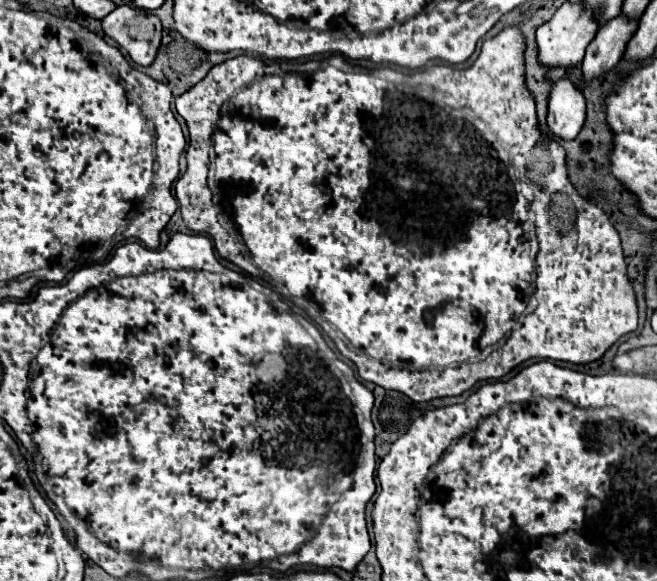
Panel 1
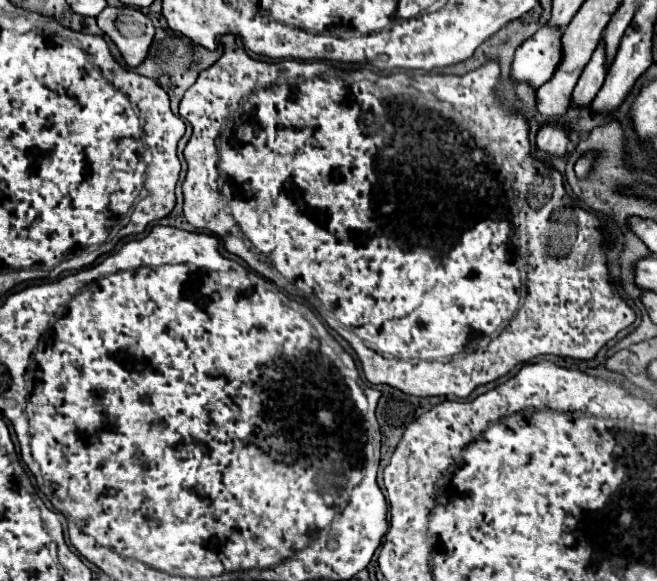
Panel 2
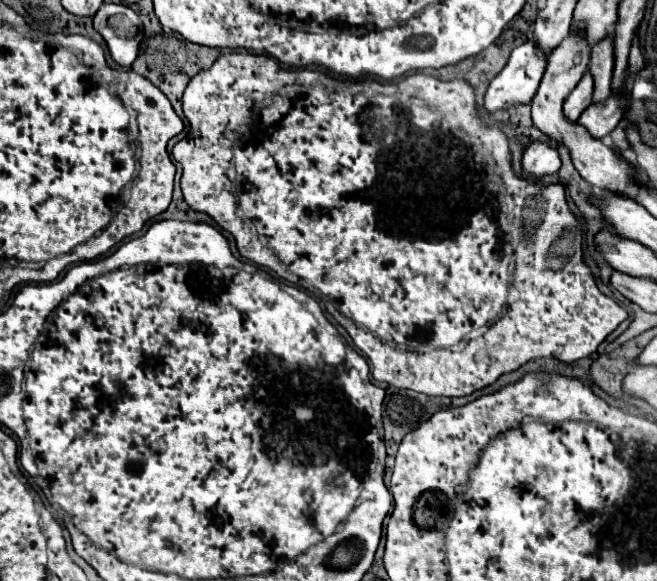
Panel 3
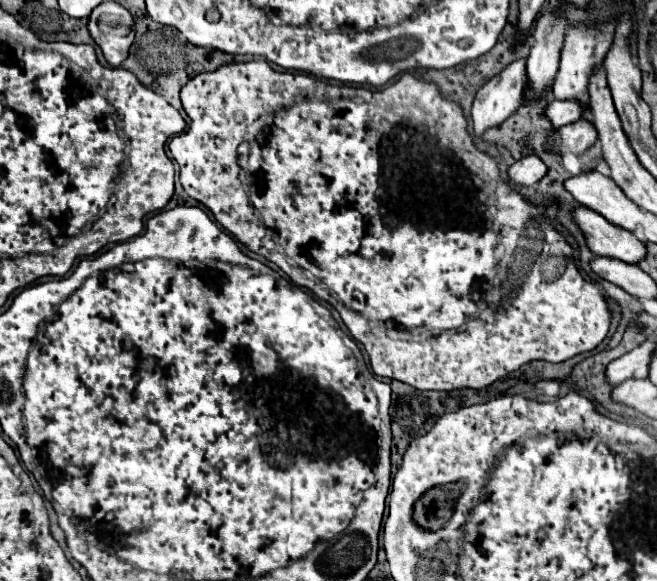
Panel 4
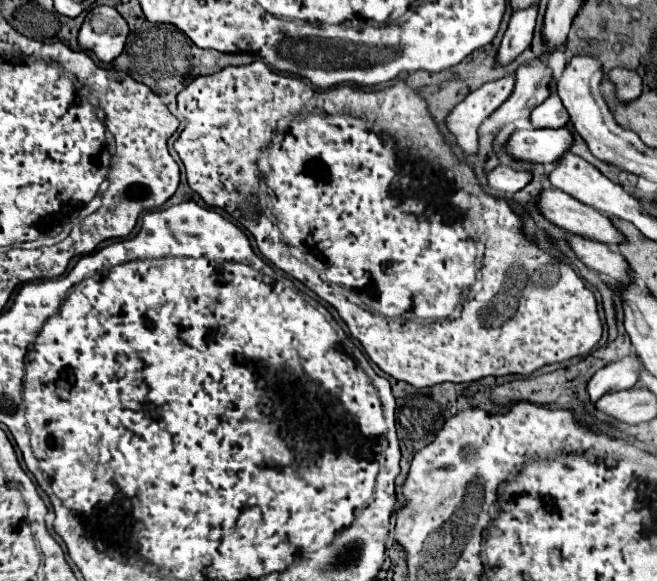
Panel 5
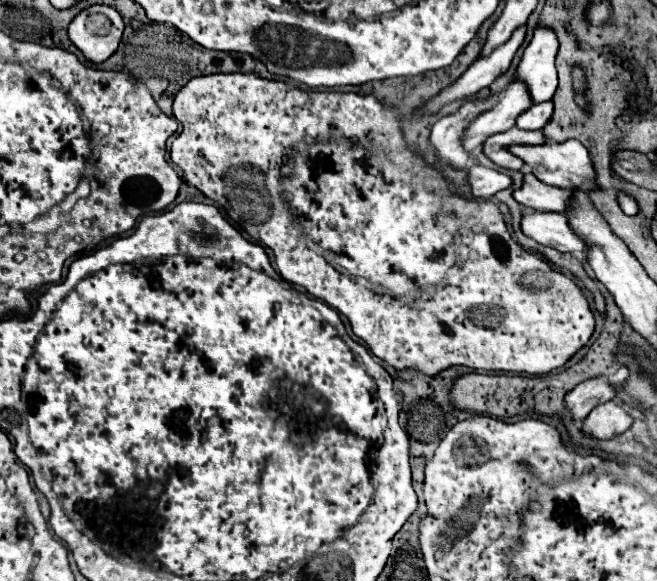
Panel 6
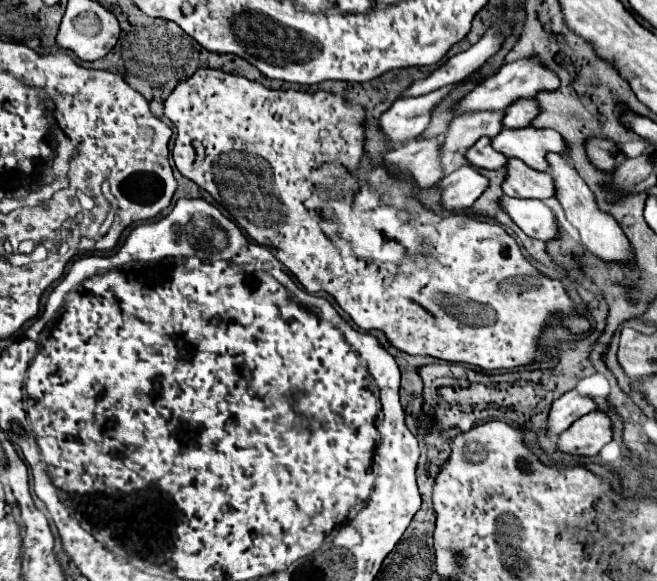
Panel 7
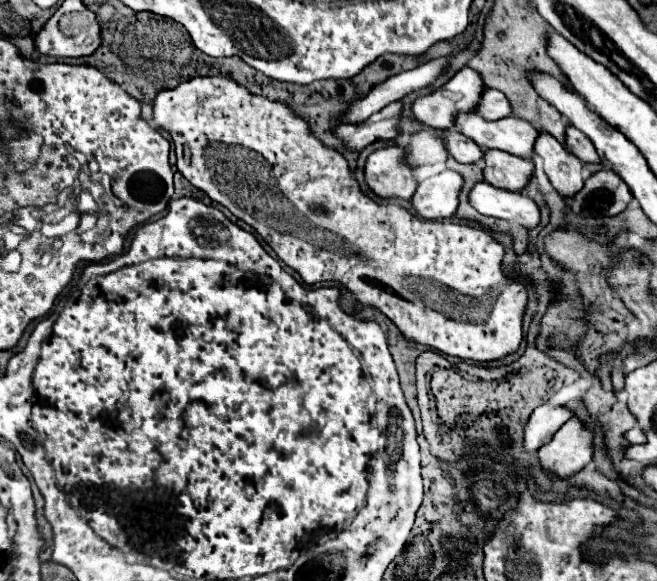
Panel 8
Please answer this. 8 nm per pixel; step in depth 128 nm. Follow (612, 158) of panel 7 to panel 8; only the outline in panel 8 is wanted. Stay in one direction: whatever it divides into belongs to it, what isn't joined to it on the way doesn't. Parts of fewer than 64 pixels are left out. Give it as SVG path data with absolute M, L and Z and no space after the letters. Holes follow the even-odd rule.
M574 126L566 128L566 148L578 156L582 162L600 162L596 150L592 148L592 142Z

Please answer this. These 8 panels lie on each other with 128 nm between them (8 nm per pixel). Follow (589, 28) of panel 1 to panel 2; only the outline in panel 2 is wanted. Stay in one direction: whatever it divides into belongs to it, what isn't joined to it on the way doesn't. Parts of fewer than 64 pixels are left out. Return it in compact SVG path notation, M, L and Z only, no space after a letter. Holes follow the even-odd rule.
M544 26L528 38L514 54L510 80L516 84L528 84L534 90L548 82L562 56L560 34L560 30Z

